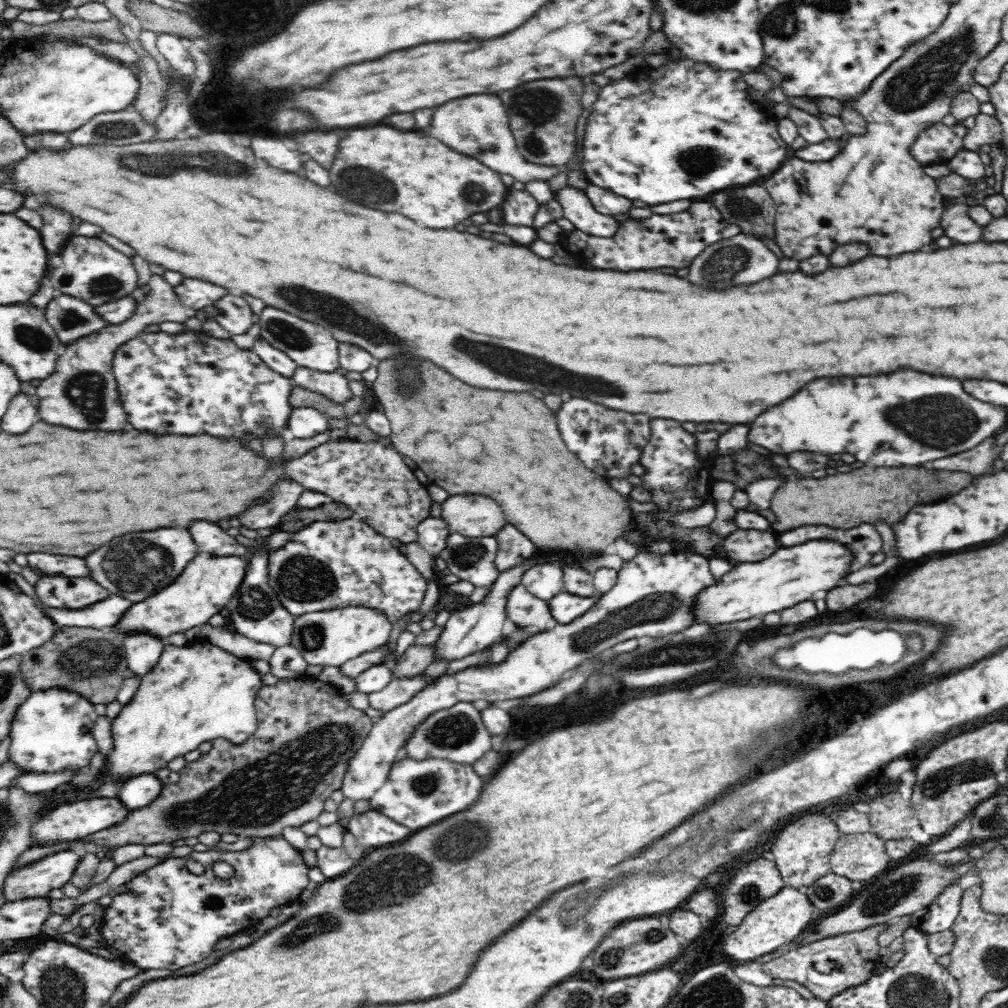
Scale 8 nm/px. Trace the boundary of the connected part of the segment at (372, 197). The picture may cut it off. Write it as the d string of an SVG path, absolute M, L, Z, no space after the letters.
M370 124L370 128L350 130L348 138L340 142L338 158L330 170L332 184L338 186L338 194L346 200L354 200L356 204L378 208L382 212L404 214L410 220L424 224L426 228L452 228L472 214L500 206L510 189L502 183L500 176L500 173L486 168L482 162L446 148L446 144L432 136L420 136L418 132L398 132L386 124Z

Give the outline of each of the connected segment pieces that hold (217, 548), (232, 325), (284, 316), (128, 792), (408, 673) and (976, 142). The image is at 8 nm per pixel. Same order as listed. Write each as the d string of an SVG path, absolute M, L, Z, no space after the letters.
M196 520L190 526L190 534L194 536L194 542L198 542L200 551L210 554L240 554L250 558L255 548L244 547L238 544L232 536L228 536L218 524L210 524L204 520Z
M228 294L216 302L216 308L218 314L213 318L232 335L247 333L254 324L254 312L244 298Z
M264 308L259 314L258 326L261 328L261 337L267 340L274 348L285 352L298 364L312 371L334 372L339 365L339 342L332 338L332 334L318 324L310 324L303 318L298 318L289 312L278 310L278 308Z
M141 774L122 784L117 797L127 810L135 811L156 800L163 784L155 774Z
M410 645L396 662L390 664L392 679L407 679L422 675L434 660L432 645Z
M980 113L975 116L975 126L962 138L962 148L979 152L983 144L999 144L1002 138L1002 125L996 118Z

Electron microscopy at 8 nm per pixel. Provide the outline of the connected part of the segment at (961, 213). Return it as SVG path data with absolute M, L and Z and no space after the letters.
M947 204L940 228L944 228L945 235L958 240L962 244L982 242L982 228L974 219L968 216L968 204Z

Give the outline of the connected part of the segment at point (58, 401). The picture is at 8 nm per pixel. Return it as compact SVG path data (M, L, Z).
M152 273L147 283L150 286L145 299L137 303L130 318L119 325L108 325L88 336L80 337L68 345L63 355L58 357L54 372L40 381L36 394L40 398L40 418L48 424L68 426L74 430L108 430L116 432L126 426L126 412L117 390L117 380L112 374L111 364L119 345L137 337L150 324L162 322L185 322L196 314L186 308L178 296L174 296L174 286L170 286L162 275Z

